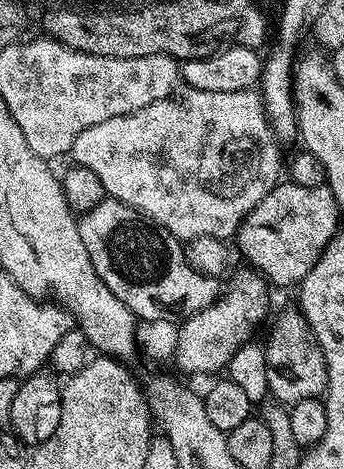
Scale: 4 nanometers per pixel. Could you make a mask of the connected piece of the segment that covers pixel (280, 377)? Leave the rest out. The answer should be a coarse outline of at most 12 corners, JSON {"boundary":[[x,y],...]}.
{"boundary":[[297,307],[264,340],[269,395],[289,406],[326,390],[326,359]]}

